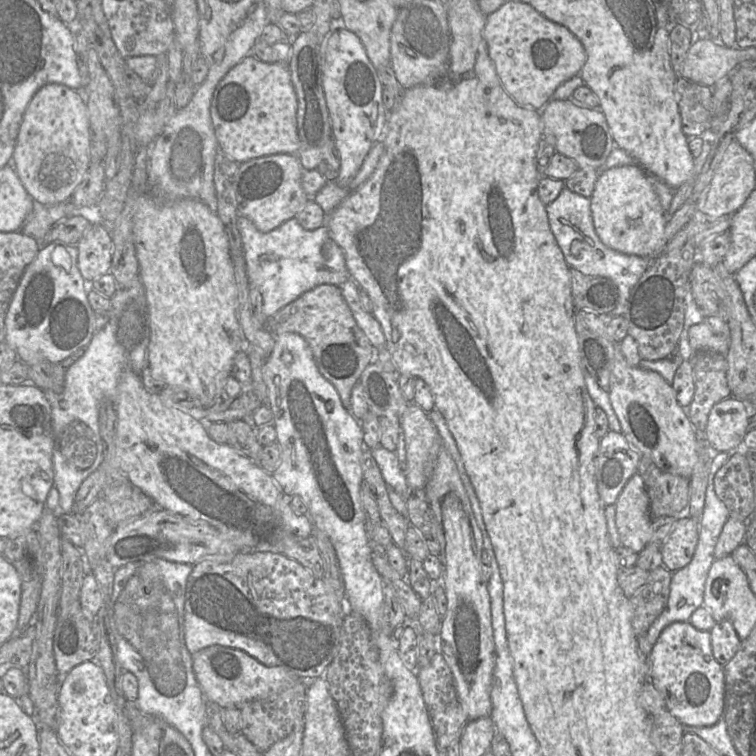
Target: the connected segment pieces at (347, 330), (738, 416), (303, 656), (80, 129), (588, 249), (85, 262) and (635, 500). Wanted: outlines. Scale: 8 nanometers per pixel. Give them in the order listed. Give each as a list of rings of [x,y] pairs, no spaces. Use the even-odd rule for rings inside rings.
[[[322,284],[305,292],[269,320],[269,330],[274,335],[294,332],[307,341],[318,370],[335,387],[343,407],[352,415],[352,389],[365,368],[374,361],[376,349],[357,325],[340,287]]]
[[[730,395],[716,403],[704,430],[706,442],[720,452],[742,448],[744,435],[751,418],[751,405]]]
[[[272,552],[239,553],[228,563],[202,560],[191,565],[193,565],[193,569],[188,577],[185,600],[185,643],[190,654],[194,654],[212,645],[220,645],[242,650],[265,666],[283,668],[287,672],[291,672],[300,678],[323,677],[325,670],[338,652],[346,610],[343,612],[342,605],[340,605],[334,593],[326,586],[322,578],[315,577],[298,561],[284,554]]]
[[[54,83],[35,93],[22,118],[11,165],[36,205],[50,206],[69,201],[90,167],[91,140],[83,91]]]
[[[564,187],[559,196],[546,205],[549,226],[570,268],[575,268],[587,275],[609,278],[616,285],[617,304],[609,317],[624,315],[631,289],[650,263],[646,257],[620,253],[605,246],[595,232],[590,205],[590,198]]]
[[[92,224],[76,245],[77,265],[86,282],[110,272],[112,238],[103,224]]]
[[[638,472],[627,481],[615,506],[621,545],[635,553],[641,552],[652,534],[652,517],[645,484]]]

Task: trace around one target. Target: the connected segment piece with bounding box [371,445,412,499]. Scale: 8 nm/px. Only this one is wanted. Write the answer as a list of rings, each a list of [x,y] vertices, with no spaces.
[[[381,445],[371,450],[382,477],[389,488],[394,489],[401,497],[407,499],[411,495],[411,489],[399,464],[394,451],[389,451]]]

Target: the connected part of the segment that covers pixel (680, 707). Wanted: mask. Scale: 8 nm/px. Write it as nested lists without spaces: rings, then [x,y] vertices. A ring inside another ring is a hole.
[[[674,622],[660,633],[651,649],[652,667],[649,681],[665,701],[665,708],[682,725],[705,727],[717,723],[724,714],[725,679],[724,667],[714,658],[709,631],[701,631],[690,622]]]

